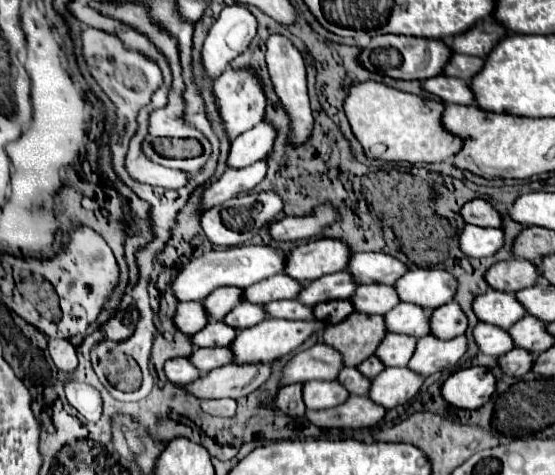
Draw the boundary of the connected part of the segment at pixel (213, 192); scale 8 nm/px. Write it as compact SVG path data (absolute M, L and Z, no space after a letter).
M267 157L255 161L253 165L241 167L241 169L233 169L233 167L227 169L223 173L223 177L217 183L209 185L209 189L201 195L201 209L207 211L207 209L231 199L233 195L251 191L257 183L261 183L265 173L267 173Z

